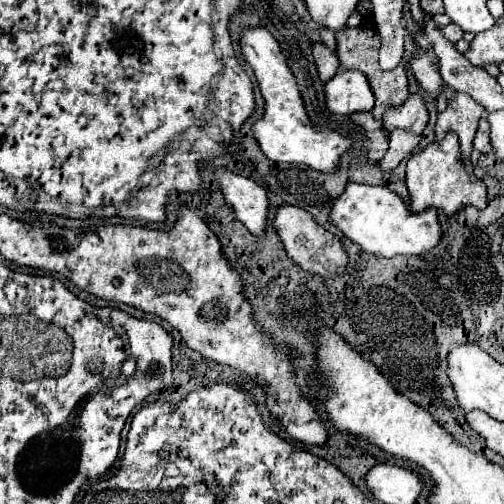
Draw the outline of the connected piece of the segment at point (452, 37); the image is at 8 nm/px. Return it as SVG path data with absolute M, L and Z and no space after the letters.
M447 24L447 26L439 26L439 30L441 30L441 34L449 40L449 42L457 42L457 40L461 40L463 38L463 30L457 26L457 24Z

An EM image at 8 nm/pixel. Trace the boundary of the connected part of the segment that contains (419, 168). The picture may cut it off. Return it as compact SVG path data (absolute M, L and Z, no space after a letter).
M453 132L445 136L443 142L429 144L423 152L417 152L407 162L407 188L411 196L411 210L423 212L429 208L443 210L443 214L453 216L467 206L483 210L487 206L487 194L481 180L475 178L471 162L465 162L459 154L459 140Z

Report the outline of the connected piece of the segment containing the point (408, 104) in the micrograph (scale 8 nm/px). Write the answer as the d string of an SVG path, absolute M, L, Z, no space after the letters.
M413 94L405 100L405 104L401 108L389 110L383 114L383 128L387 132L403 128L403 130L409 130L413 134L421 134L427 120L429 120L429 114L423 106L423 96Z

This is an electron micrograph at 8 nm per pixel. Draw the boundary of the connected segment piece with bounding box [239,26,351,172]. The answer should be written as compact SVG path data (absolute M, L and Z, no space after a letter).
M245 26L241 30L239 38L241 54L255 72L261 96L265 100L265 114L259 118L253 126L253 138L257 140L261 152L273 160L273 162L293 162L293 164L305 164L313 170L321 172L333 172L333 168L339 162L339 156L351 146L349 138L343 138L341 134L333 130L317 130L305 112L301 94L297 90L295 78L287 66L285 54L279 48L279 42L265 30L265 28L251 28Z

